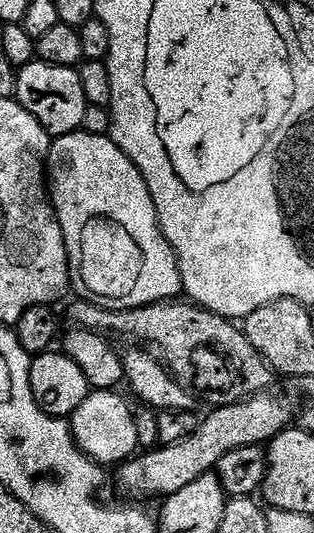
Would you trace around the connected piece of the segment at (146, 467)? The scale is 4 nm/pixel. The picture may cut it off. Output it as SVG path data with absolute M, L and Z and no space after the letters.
M274 393L252 395L249 399L241 399L239 403L213 408L209 412L211 415L207 419L203 418L190 436L175 444L162 445L127 459L117 468L119 489L131 495L134 501L142 501L138 499L145 495L169 497L184 489L184 485L192 485L192 481L201 475L211 474L224 453L232 453L232 449L244 449L244 445L269 444L270 440L291 426L296 415L288 400L270 394Z

